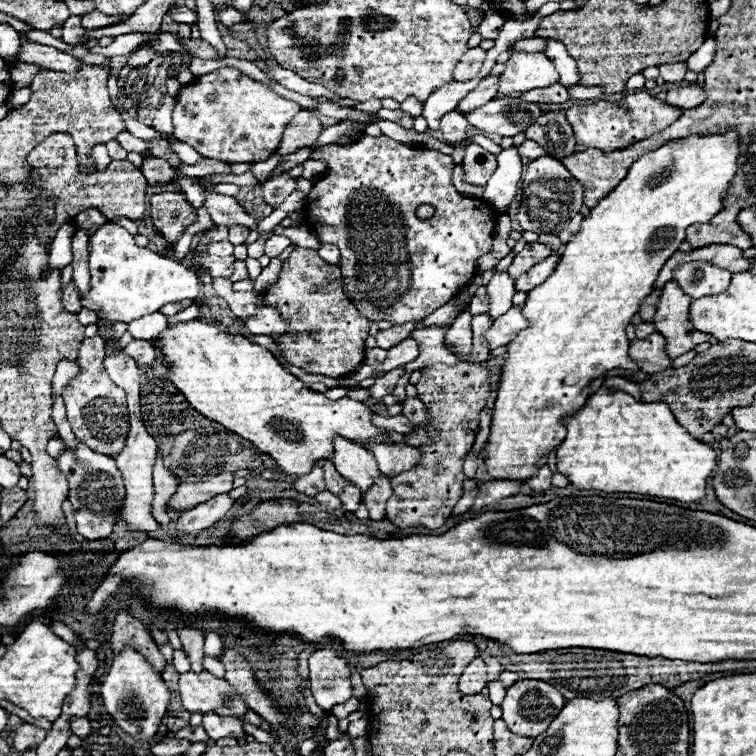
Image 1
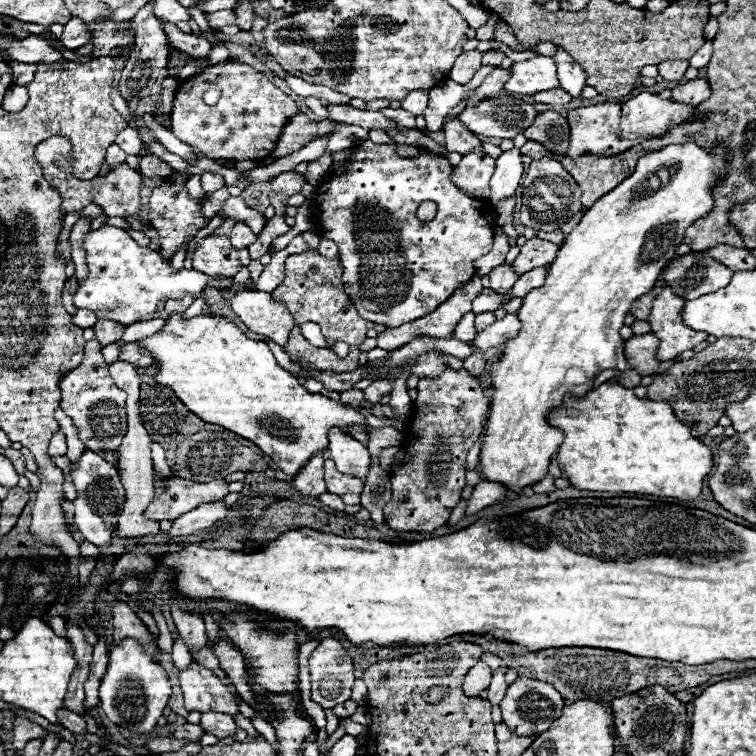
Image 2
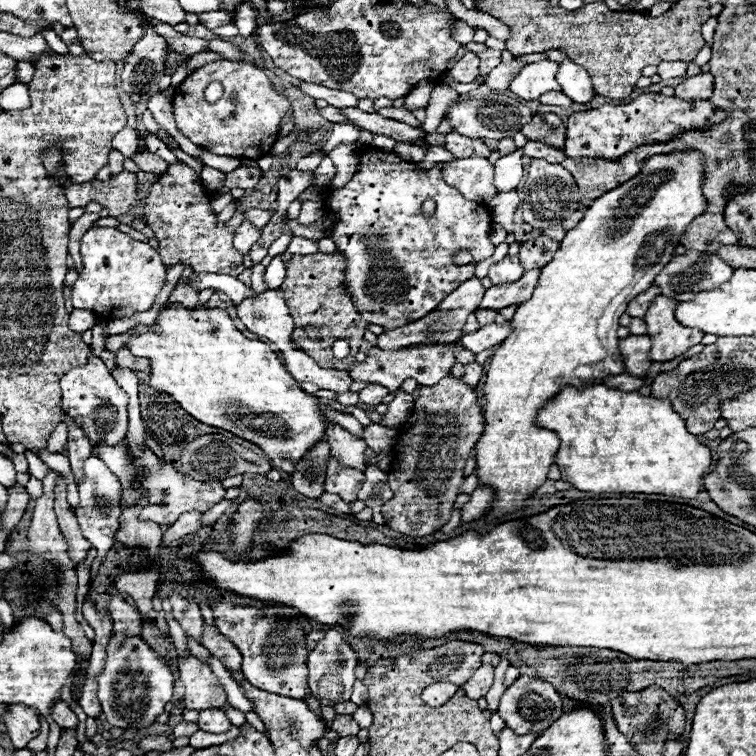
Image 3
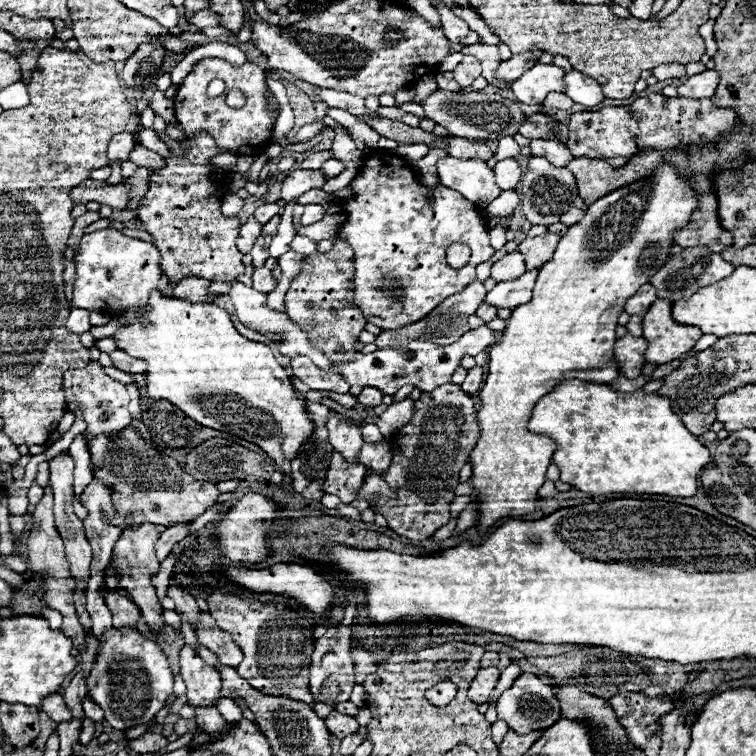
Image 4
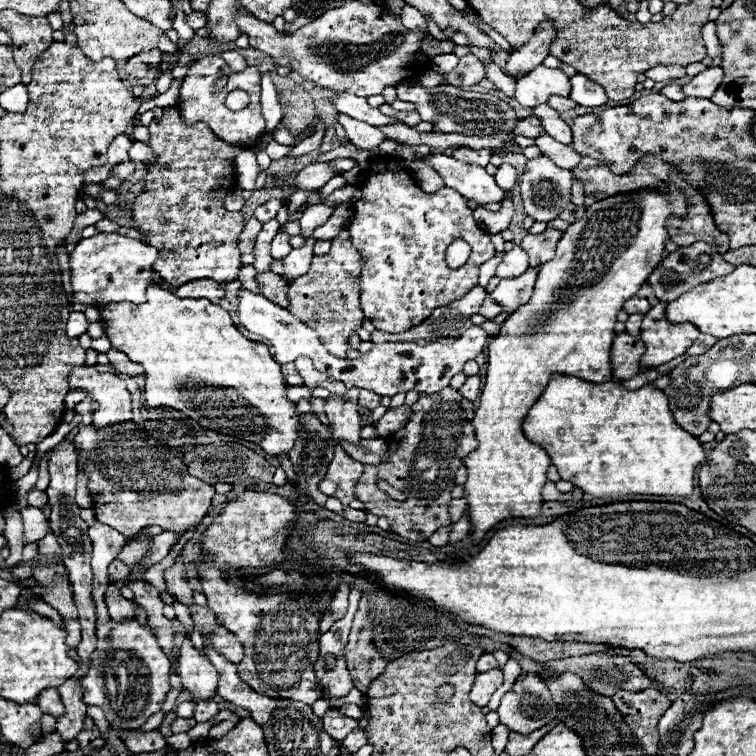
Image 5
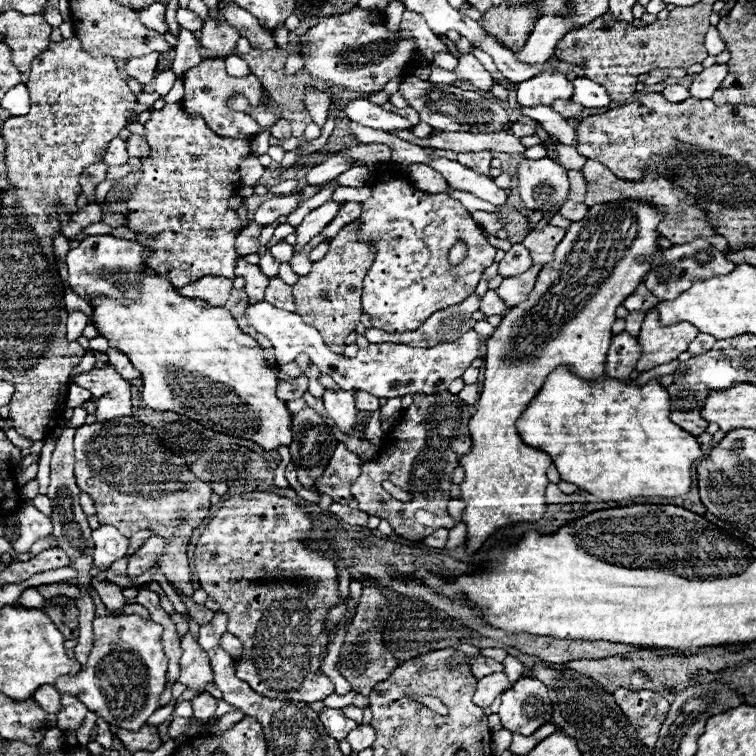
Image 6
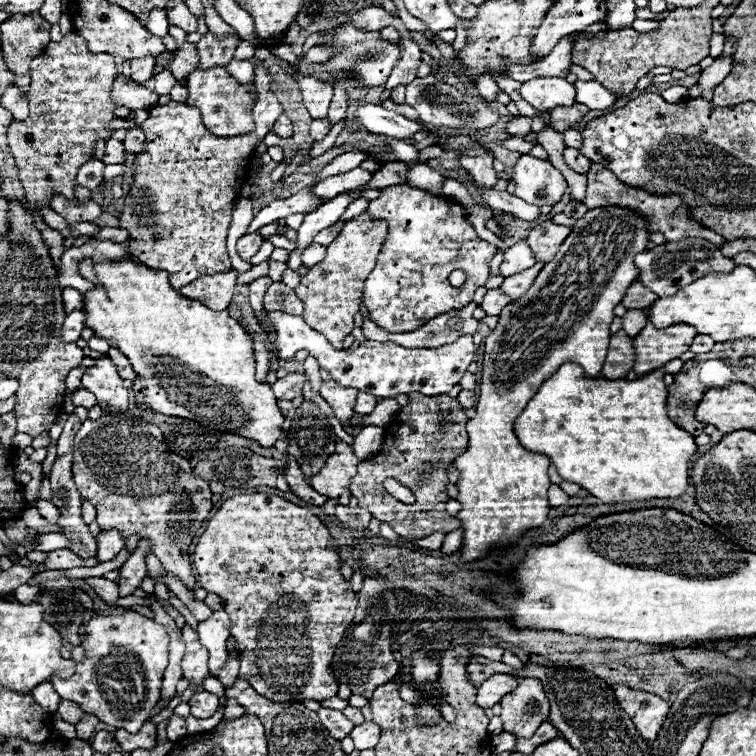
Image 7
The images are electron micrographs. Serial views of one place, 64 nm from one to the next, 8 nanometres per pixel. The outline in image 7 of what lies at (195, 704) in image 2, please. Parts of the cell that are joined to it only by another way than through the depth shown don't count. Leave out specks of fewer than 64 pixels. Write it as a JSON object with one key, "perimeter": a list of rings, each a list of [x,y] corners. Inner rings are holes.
{"perimeter":[[[188,624],[182,628],[182,640],[186,644],[186,652],[182,658],[182,676],[190,684],[202,684],[208,678],[208,650],[198,642],[196,630]]]}

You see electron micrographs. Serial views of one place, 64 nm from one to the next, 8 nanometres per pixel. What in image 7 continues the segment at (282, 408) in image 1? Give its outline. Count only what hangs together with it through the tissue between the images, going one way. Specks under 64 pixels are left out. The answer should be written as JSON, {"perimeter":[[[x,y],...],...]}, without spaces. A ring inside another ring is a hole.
{"perimeter":[[[82,262],[80,274],[96,284],[90,294],[84,294],[86,326],[92,328],[98,338],[116,344],[134,366],[134,372],[146,380],[144,394],[152,410],[190,418],[204,426],[214,424],[218,432],[256,440],[264,448],[272,448],[274,442],[284,436],[284,414],[278,408],[272,386],[256,380],[254,342],[228,310],[210,310],[198,300],[184,298],[168,284],[168,274],[164,270],[154,270],[140,262]]]}

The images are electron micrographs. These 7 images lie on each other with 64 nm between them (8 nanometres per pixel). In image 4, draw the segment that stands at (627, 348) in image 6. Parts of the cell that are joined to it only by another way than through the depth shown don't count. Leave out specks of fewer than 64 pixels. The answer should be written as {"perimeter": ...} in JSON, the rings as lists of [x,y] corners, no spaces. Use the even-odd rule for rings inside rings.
{"perimeter":[[[630,334],[618,338],[618,342],[614,346],[614,356],[620,366],[622,376],[638,378],[642,374],[646,348],[648,348],[648,342],[644,338],[636,338]]]}

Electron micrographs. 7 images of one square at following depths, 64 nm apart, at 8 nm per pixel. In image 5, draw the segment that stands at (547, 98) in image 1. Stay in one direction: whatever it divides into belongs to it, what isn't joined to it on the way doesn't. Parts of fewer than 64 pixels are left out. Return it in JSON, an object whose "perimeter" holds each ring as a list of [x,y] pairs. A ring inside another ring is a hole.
{"perimeter":[[[556,94],[548,100],[548,106],[554,108],[554,110],[558,110],[558,112],[566,112],[566,110],[576,108],[576,104],[570,102],[570,98],[566,98],[566,96],[556,96]]]}

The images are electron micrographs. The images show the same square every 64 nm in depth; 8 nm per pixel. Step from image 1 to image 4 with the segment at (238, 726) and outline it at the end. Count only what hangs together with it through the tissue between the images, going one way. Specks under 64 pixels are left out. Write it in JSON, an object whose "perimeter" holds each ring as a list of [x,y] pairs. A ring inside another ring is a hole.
{"perimeter":[[[208,706],[208,708],[196,708],[196,724],[208,732],[208,734],[216,734],[220,732],[224,726],[228,726],[228,722],[222,718],[222,714],[218,712],[216,706]]]}

